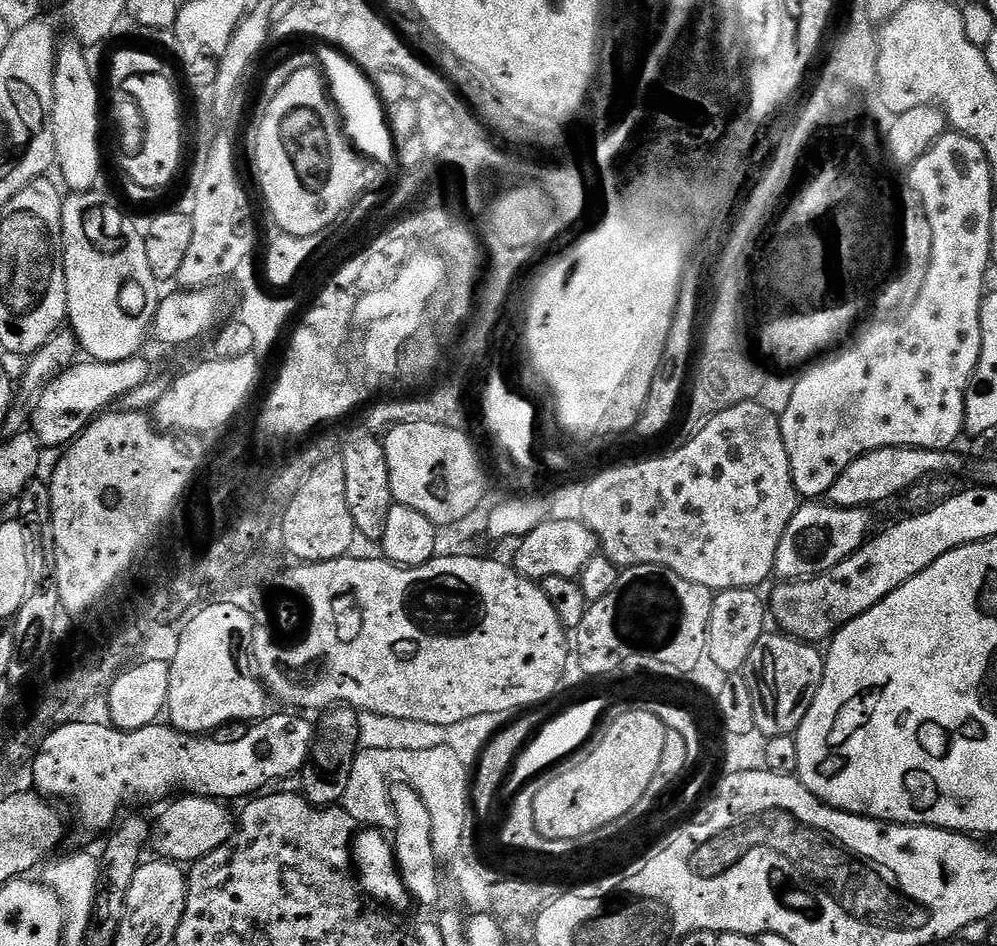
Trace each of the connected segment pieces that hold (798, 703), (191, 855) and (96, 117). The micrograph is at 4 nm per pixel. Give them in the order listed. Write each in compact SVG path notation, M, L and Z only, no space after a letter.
M765 634L758 638L746 665L746 679L754 698L754 722L761 737L791 736L810 710L824 677L825 653L815 643L797 640L795 636Z
M184 794L173 799L168 806L168 813L154 824L154 844L156 840L156 848L160 851L157 853L161 857L181 866L191 866L232 836L234 816L224 809L227 807L221 801L213 800L210 796Z
M72 38L59 45L50 121L56 147L55 167L58 172L60 168L59 179L65 185L68 183L72 192L95 189L96 179L100 176L100 88L92 77L92 68L83 51L85 49Z

